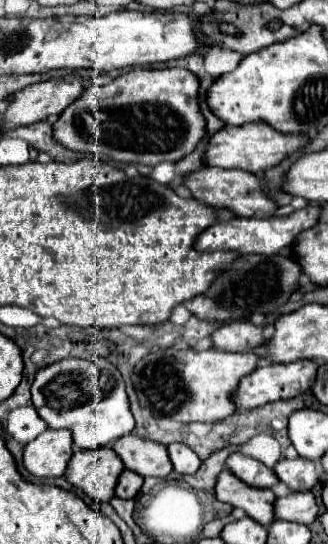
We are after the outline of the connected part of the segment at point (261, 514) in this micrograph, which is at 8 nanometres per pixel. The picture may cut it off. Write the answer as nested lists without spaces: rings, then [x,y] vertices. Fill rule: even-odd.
[[[223,470],[219,474],[215,492],[217,492],[217,500],[243,508],[249,518],[257,520],[263,526],[269,526],[275,520],[275,510],[273,510],[275,494],[271,490],[251,488],[243,484],[229,470]]]

